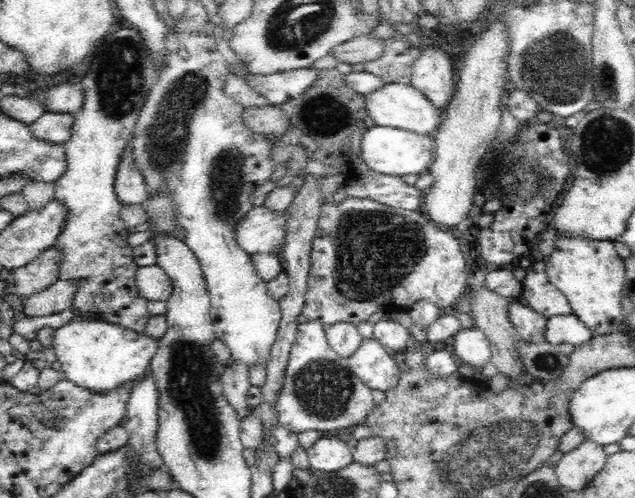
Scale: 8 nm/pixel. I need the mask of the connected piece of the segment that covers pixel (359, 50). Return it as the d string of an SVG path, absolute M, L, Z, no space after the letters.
M370 34L355 37L334 49L331 49L331 56L339 62L349 64L367 64L381 57L385 51L385 40L372 37Z

